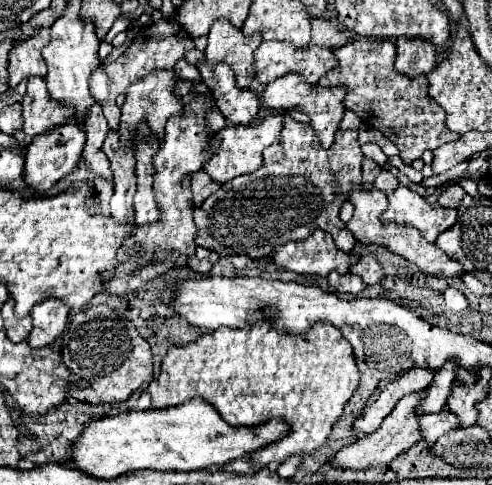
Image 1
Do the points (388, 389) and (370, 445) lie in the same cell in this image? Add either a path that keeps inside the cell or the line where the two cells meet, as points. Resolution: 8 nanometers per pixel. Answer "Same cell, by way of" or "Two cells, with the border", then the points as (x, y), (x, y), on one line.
Two cells, with the border (356, 439), (376, 432), (383, 423), (383, 420), (391, 414), (393, 408), (395, 408), (403, 396), (424, 391)

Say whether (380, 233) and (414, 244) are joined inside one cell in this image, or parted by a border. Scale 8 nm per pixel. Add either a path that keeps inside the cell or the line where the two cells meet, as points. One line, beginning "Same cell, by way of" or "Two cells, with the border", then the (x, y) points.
Same cell, by way of (402, 232)

